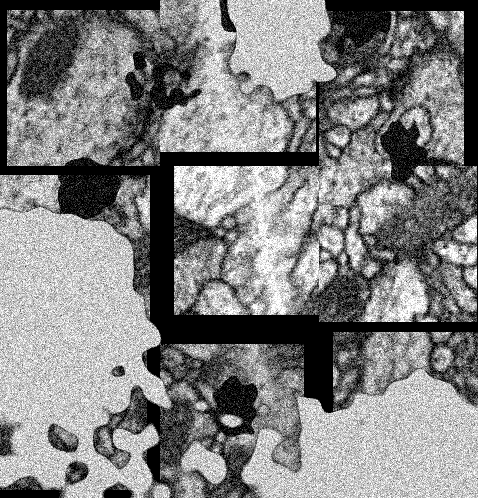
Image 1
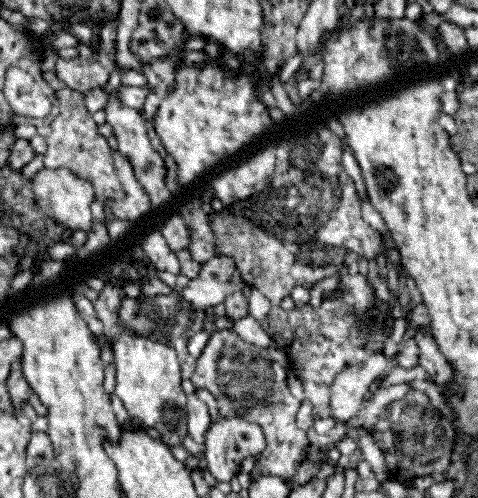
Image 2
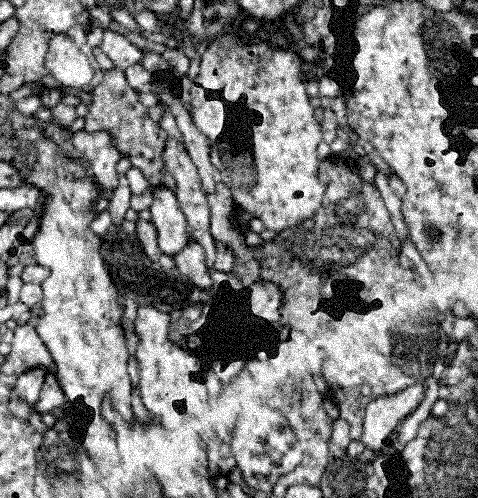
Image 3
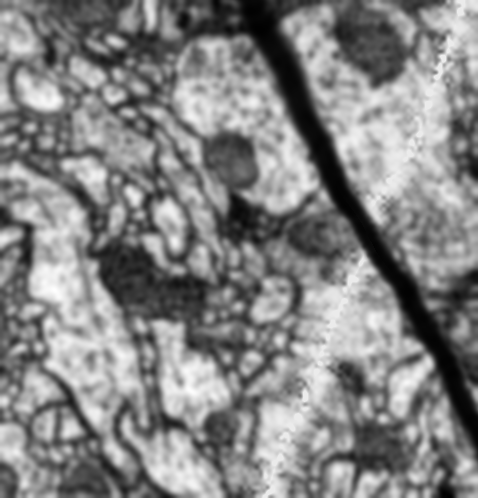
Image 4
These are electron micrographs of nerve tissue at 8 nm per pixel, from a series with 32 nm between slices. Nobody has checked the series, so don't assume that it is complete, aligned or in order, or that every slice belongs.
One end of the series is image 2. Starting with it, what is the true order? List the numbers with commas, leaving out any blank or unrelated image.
2, 1, 3, 4

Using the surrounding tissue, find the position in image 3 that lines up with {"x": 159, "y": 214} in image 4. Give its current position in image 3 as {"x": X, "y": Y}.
{"x": 157, "y": 205}

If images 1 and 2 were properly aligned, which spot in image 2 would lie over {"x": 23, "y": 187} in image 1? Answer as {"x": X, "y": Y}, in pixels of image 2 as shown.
{"x": 387, "y": 128}

